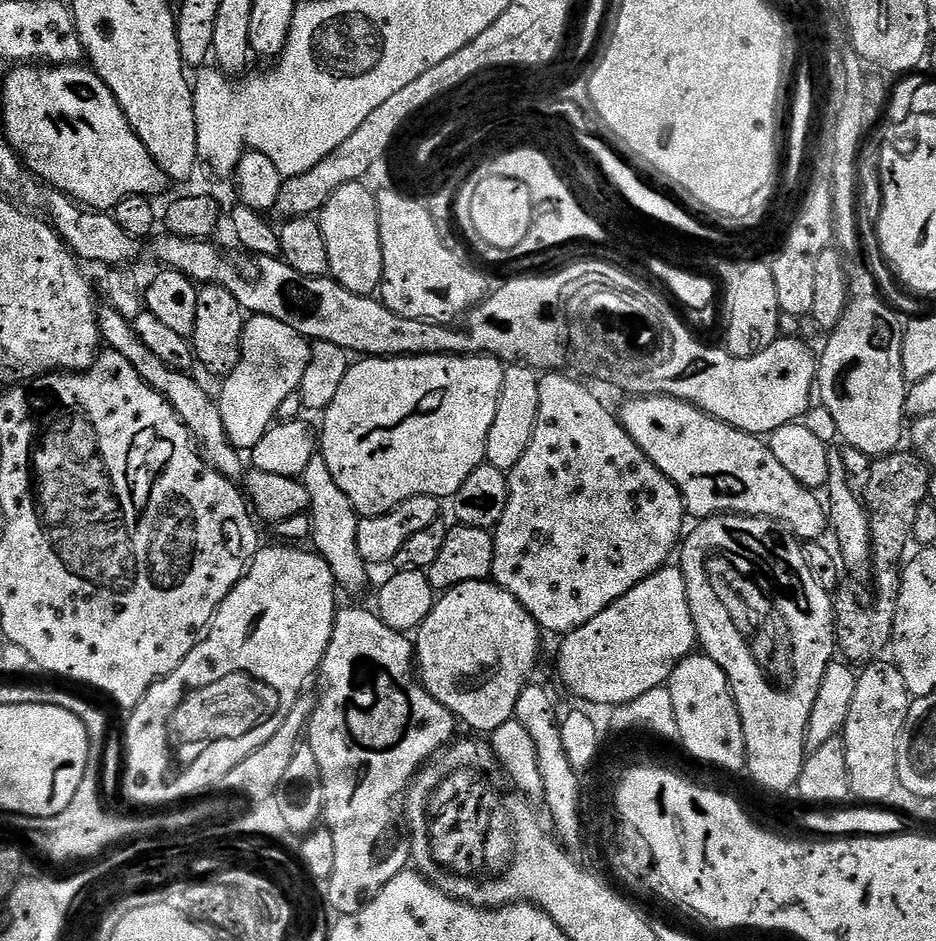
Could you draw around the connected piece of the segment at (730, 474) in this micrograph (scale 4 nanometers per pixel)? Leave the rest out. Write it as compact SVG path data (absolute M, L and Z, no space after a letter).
M666 395L660 396L637 396L635 398L625 399L626 402L621 406L620 412L618 408L618 419L624 428L630 434L630 438L643 450L648 458L654 462L654 466L658 466L658 470L662 470L662 474L666 474L666 478L670 478L674 482L674 486L678 486L678 490L684 498L684 506L689 517L707 518L710 516L718 516L721 514L737 514L739 516L766 516L769 520L779 520L782 524L787 524L791 528L793 534L804 542L816 542L821 539L820 535L829 527L829 509L826 507L825 501L820 500L813 489L806 487L802 482L798 482L798 478L794 478L794 474L790 474L790 470L786 470L786 466L782 466L782 462L778 462L778 458L774 458L771 447L759 435L746 433L741 429L722 420L716 420L715 417L708 415L702 409L697 408L695 404L679 400L676 397Z

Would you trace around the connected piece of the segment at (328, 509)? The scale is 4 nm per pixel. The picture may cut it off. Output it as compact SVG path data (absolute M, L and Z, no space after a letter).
M317 454L310 458L310 466L306 466L302 477L306 486L306 494L310 494L310 505L324 508L324 528L317 527L314 532L315 551L324 557L324 561L332 567L337 585L364 584L368 580L369 565L365 564L362 554L358 554L358 522L360 516L354 510L350 498L342 494L338 482L330 474L326 466L326 458Z

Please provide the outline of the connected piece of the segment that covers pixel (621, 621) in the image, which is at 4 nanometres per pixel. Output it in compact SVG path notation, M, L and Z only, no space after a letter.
M665 566L652 576L647 576L642 582L635 584L625 596L615 600L606 610L602 610L602 614L598 614L598 618L590 618L590 622L586 622L586 626L578 626L578 630L567 633L561 640L564 641L560 644L560 657L556 660L556 668L560 671L561 682L580 700L589 700L592 704L619 706L629 704L634 698L642 698L642 694L646 694L646 690L665 687L666 681L678 666L678 662L682 662L688 656L693 655L698 644L694 618L690 614L690 602L686 594L686 578L682 574L682 570L678 566Z

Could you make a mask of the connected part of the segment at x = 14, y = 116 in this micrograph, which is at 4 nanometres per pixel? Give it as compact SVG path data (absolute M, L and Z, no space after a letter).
M24 62L16 68L4 80L4 132L9 144L12 145L16 155L20 157L25 168L36 177L37 180L43 182L49 187L56 188L60 192L71 196L77 204L93 209L97 212L108 212L114 210L123 199L131 196L146 196L149 198L157 198L170 187L168 175L158 166L158 162L154 162L154 158L146 150L146 146L142 146L142 142L138 138L138 134L130 126L130 122L126 118L126 114L122 110L122 106L118 106L118 102L114 98L114 94L110 90L110 86L106 86L106 82L91 67L81 66L80 64L58 64L55 66L37 66L32 62Z

